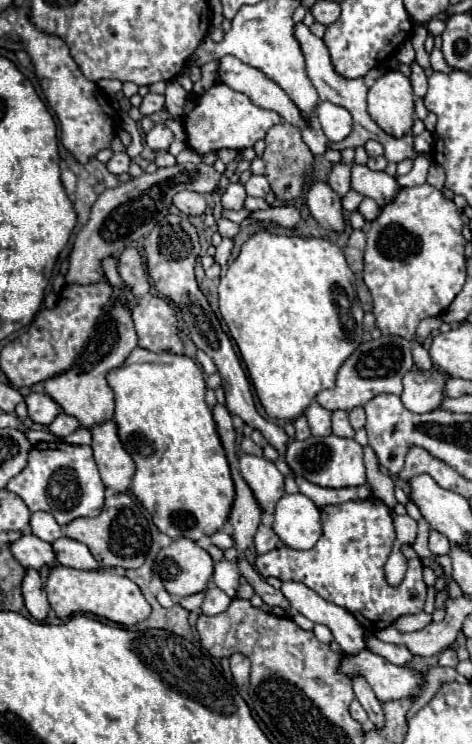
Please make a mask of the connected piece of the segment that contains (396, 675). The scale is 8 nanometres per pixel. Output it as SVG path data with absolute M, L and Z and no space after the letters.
M368 649L360 651L356 657L344 657L342 655L342 673L364 673L370 687L374 689L376 697L384 701L396 701L404 697L416 697L420 693L420 687L424 683L424 675L410 667L392 665L380 655L370 653Z

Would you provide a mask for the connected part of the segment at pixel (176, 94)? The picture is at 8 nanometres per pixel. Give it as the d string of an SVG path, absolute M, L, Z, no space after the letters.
M170 81L168 89L166 89L166 111L172 115L174 121L182 123L184 117L184 101L186 101L188 93L184 91L184 87L178 81Z

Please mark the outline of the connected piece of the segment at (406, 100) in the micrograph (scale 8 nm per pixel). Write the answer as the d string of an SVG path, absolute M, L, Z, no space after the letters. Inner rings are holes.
M388 71L368 91L368 113L392 137L404 137L414 123L414 93L410 79Z

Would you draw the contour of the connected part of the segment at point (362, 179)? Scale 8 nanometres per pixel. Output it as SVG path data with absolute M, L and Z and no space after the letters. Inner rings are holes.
M352 163L352 189L384 207L394 201L400 191L400 185L384 171L370 171L366 165Z

